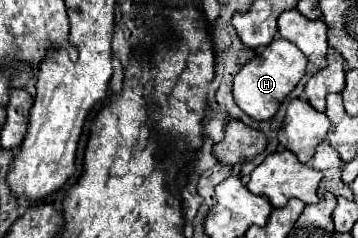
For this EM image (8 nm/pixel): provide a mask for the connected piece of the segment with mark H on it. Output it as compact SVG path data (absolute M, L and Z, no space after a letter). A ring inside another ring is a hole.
M275 39L235 75L233 99L251 119L267 121L277 113L281 101L301 81L301 77L305 75L305 67L307 67L305 55L291 41Z

